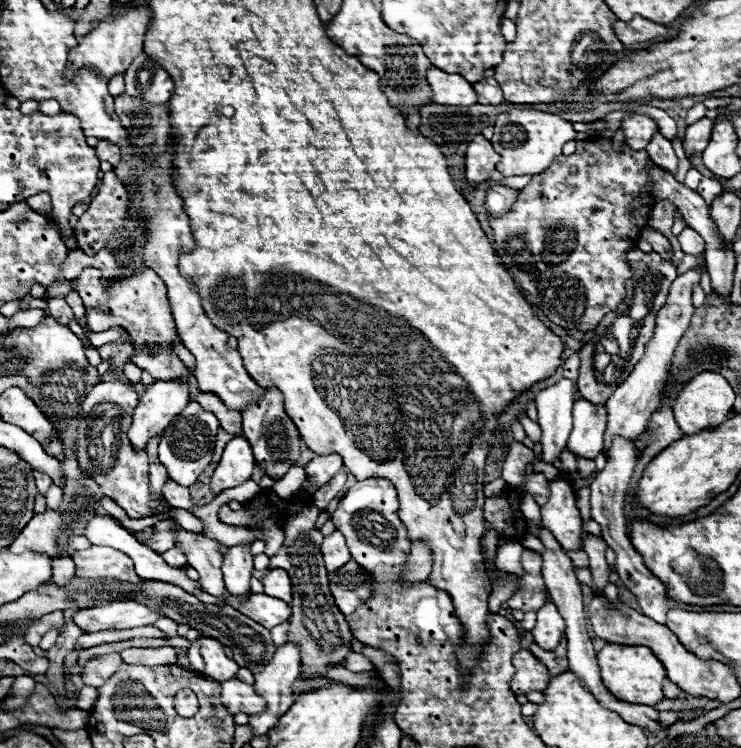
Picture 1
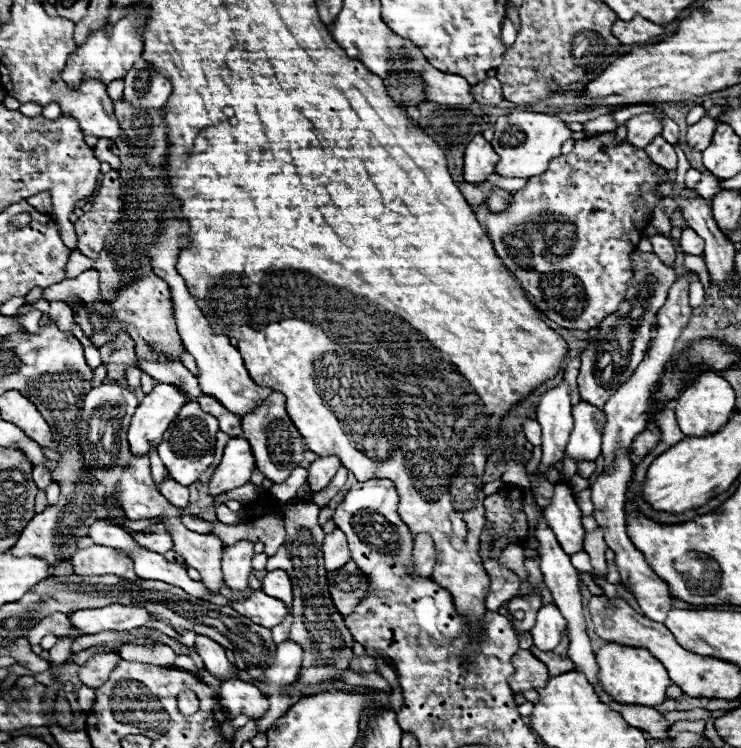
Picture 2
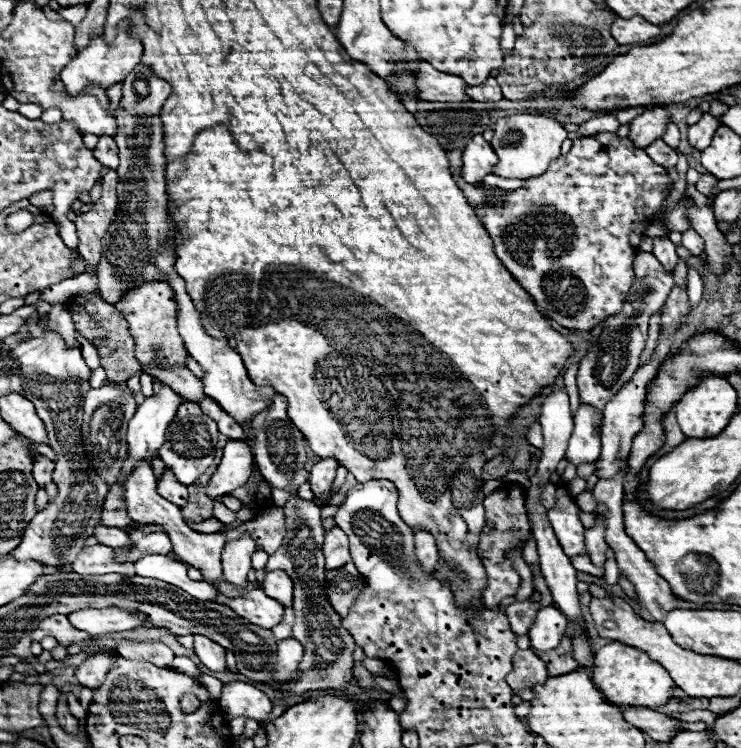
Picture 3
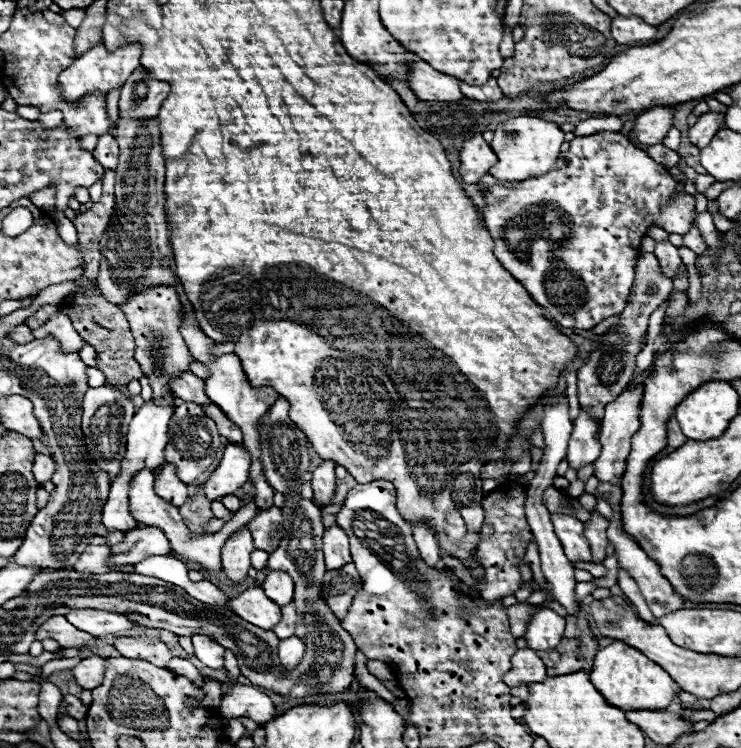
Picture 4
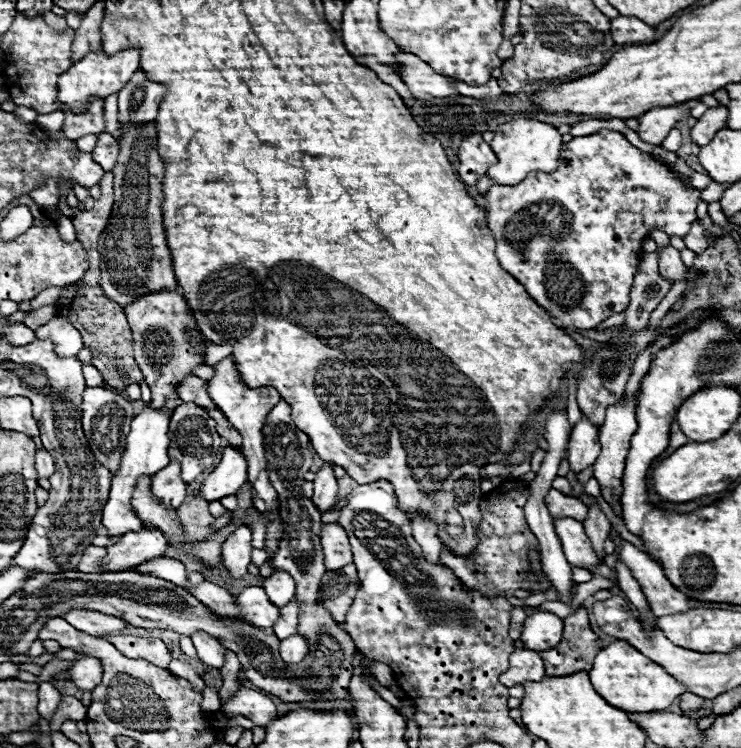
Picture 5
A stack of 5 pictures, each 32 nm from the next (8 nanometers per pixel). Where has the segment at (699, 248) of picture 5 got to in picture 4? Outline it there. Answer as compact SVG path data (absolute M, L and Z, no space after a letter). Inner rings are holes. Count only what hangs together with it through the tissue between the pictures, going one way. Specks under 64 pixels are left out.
M692 226L688 234L684 234L684 246L694 250L696 254L706 252L706 242L704 242L704 238L702 238L702 234L700 234L700 230L696 226Z

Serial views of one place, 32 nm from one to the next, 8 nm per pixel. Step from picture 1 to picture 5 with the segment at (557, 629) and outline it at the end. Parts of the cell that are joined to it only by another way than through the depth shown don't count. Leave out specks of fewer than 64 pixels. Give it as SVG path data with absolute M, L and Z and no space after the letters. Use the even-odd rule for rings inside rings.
M534 612L524 620L522 636L524 648L534 652L544 652L560 644L562 640L562 620L550 612Z

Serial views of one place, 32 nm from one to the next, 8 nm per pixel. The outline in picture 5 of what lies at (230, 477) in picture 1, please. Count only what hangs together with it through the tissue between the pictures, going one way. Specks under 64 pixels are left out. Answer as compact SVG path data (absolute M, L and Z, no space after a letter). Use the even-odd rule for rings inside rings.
M228 446L224 450L218 466L206 476L206 480L202 484L202 496L208 502L214 502L224 496L236 494L242 488L242 484L246 482L246 468L248 468L248 462L246 462L242 450Z

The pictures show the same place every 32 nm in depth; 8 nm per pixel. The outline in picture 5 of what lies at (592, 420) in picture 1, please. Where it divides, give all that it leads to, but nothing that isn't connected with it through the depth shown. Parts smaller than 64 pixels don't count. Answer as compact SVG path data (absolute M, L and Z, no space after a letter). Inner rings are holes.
M584 416L576 424L570 434L570 448L568 448L568 464L574 474L580 474L584 468L592 466L600 454L598 444L598 428L590 424Z

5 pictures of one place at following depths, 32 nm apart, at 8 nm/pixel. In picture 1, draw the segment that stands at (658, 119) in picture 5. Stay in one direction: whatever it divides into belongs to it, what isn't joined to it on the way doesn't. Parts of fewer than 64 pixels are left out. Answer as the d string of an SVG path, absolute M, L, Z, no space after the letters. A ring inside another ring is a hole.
M636 114L622 120L622 130L626 134L626 144L634 150L644 150L660 128L648 114Z

